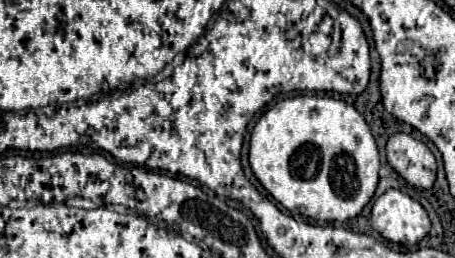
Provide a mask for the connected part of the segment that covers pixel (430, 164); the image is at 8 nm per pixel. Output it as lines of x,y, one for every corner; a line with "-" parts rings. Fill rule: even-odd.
391,135
387,143
389,165
413,187
431,189
437,163
429,147
411,135

